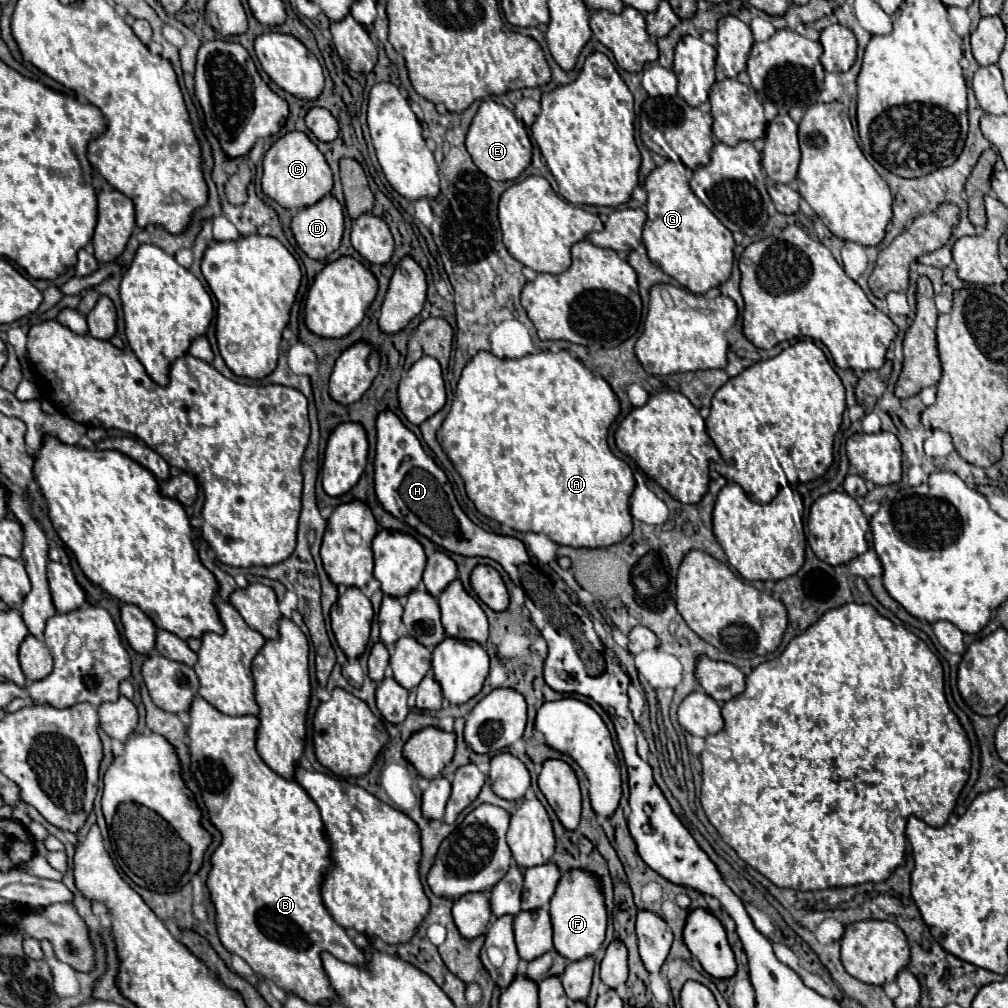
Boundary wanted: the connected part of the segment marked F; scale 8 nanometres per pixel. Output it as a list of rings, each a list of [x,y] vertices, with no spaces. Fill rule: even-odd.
[[[570,870],[562,874],[558,888],[550,900],[550,920],[554,930],[554,950],[568,962],[578,962],[586,956],[592,956],[604,942],[606,934],[606,906],[600,894],[600,886],[580,874],[580,870]]]

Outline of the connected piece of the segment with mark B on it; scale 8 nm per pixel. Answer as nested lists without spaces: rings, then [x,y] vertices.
[[[194,696],[188,714],[190,774],[202,790],[210,824],[222,834],[220,846],[210,856],[212,868],[206,886],[216,910],[218,936],[224,948],[244,958],[256,974],[272,980],[278,988],[286,992],[296,990],[306,1002],[334,998],[334,990],[322,970],[320,950],[328,948],[336,958],[360,966],[364,964],[364,952],[346,936],[346,930],[334,922],[322,904],[320,884],[332,860],[318,806],[296,780],[282,778],[256,754],[256,716],[222,714],[200,696]]]

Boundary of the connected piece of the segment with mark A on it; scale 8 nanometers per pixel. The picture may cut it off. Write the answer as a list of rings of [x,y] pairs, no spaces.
[[[566,350],[538,352],[538,354],[516,358],[516,360],[496,358],[490,352],[478,352],[462,370],[452,408],[450,408],[442,428],[438,430],[438,442],[444,448],[450,462],[454,464],[454,468],[458,470],[458,474],[462,476],[462,480],[466,484],[466,494],[474,502],[474,506],[478,508],[480,514],[496,520],[498,524],[510,526],[518,532],[546,534],[556,544],[564,544],[564,546],[572,546],[572,548],[602,548],[602,546],[612,546],[616,542],[622,542],[632,532],[632,516],[630,516],[628,500],[630,500],[630,494],[632,494],[636,482],[634,482],[630,466],[624,460],[616,458],[606,442],[608,428],[614,422],[614,418],[618,416],[618,412],[620,412],[620,402],[618,402],[616,394],[612,394],[612,388],[608,386],[608,382],[604,382],[604,378],[600,378],[598,374],[594,374],[592,370],[582,366],[582,362],[572,358]]]

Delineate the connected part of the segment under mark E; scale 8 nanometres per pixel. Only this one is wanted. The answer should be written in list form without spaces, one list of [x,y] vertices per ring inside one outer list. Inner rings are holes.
[[[484,100],[472,118],[472,124],[466,134],[466,148],[474,160],[474,164],[492,180],[516,180],[530,164],[532,144],[528,132],[520,120],[508,110],[504,104],[494,100]]]

